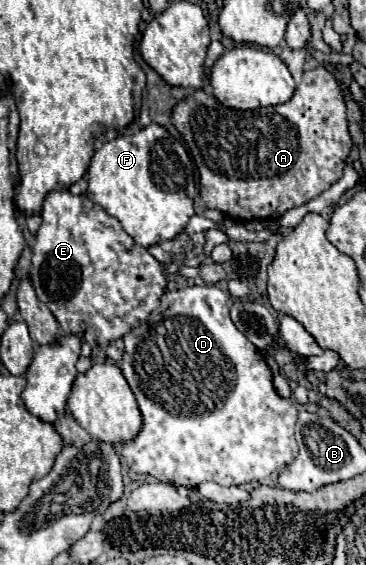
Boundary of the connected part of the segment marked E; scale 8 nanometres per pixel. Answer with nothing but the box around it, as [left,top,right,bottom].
[32,191,166,345]

